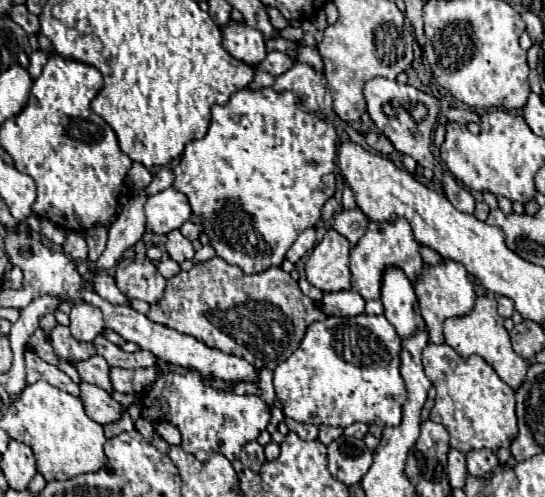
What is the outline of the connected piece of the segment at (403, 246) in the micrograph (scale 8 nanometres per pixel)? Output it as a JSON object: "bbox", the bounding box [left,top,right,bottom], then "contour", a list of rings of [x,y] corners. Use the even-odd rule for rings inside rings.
{"bbox":[350,219,422,301],"contour":[[[398,219],[396,223],[368,223],[366,235],[358,241],[358,245],[350,253],[350,271],[352,271],[352,289],[356,289],[366,301],[380,299],[380,283],[382,273],[388,265],[396,265],[404,269],[408,279],[414,279],[422,269],[422,257],[420,257],[420,245],[416,243],[412,229],[406,219]]]}

